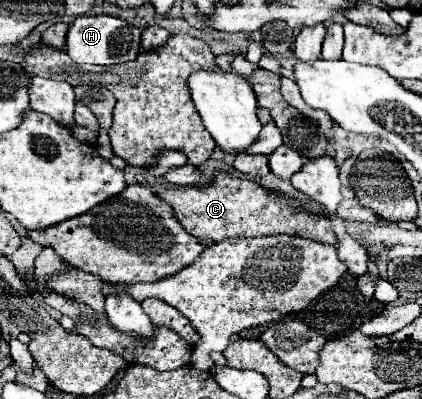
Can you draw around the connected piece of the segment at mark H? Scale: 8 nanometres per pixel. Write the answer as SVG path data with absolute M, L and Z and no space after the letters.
M79 16L69 32L67 32L67 54L73 58L75 64L123 64L133 60L139 54L141 46L141 30L123 22L121 18L113 16Z

